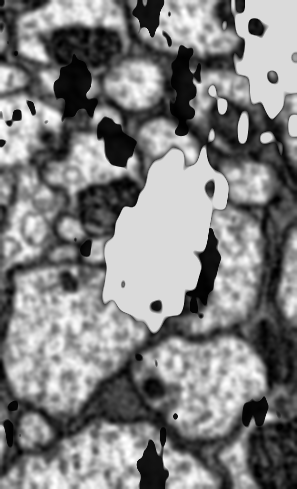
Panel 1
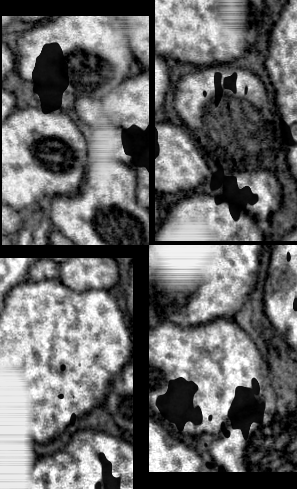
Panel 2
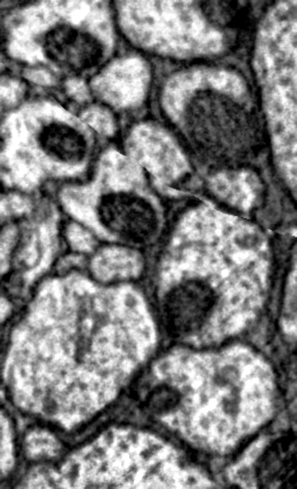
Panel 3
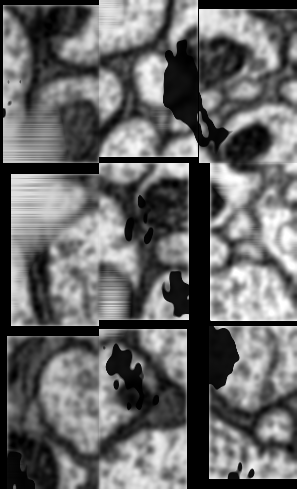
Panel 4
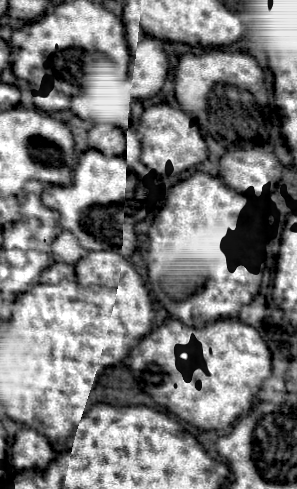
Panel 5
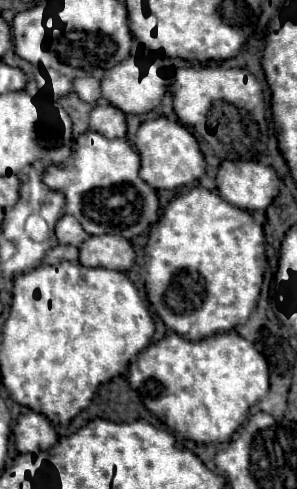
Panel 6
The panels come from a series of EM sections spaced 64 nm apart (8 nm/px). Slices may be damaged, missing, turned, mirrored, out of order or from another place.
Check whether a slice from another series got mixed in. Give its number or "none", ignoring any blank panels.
none

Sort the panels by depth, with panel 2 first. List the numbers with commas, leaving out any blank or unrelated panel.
2, 3, 4, 5, 6, 1

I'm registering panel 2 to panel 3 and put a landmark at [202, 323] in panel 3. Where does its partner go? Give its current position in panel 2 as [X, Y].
[189, 301]

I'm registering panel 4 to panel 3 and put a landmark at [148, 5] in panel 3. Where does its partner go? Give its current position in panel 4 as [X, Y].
[136, 3]

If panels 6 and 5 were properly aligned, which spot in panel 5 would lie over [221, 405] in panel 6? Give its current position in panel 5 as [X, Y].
[223, 389]

